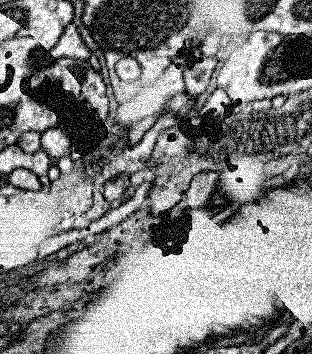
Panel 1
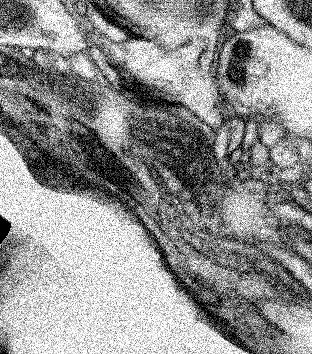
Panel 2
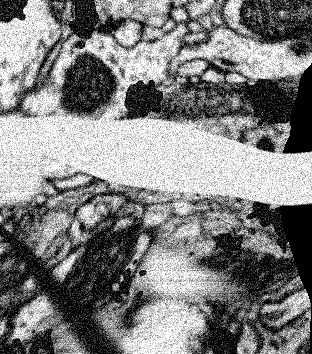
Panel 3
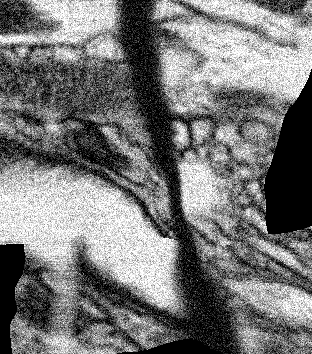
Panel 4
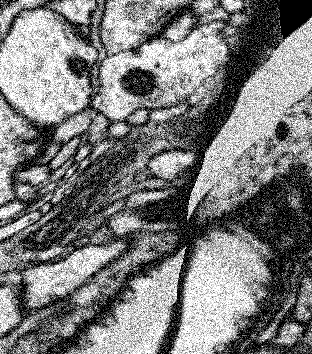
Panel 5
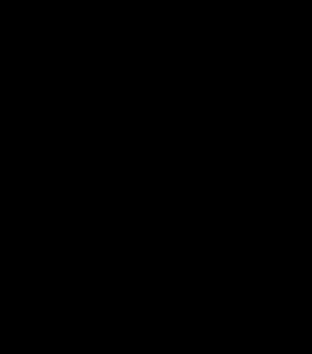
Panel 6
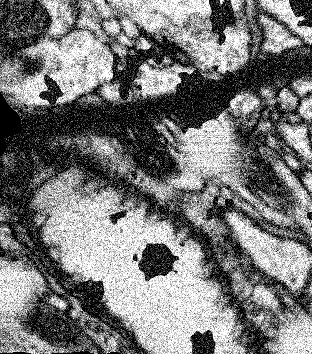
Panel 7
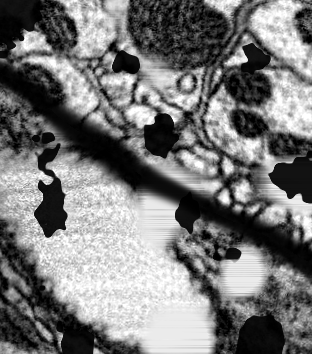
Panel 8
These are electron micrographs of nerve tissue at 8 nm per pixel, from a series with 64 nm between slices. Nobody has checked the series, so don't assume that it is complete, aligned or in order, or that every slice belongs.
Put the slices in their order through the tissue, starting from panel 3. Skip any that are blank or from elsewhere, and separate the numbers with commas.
3, 5, 7, 2, 4, 1, 8

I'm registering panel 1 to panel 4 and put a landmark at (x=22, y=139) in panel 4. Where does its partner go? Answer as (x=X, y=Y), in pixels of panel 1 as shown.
(x=286, y=175)

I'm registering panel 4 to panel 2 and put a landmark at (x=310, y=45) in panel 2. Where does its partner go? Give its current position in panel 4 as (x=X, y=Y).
(x=274, y=29)

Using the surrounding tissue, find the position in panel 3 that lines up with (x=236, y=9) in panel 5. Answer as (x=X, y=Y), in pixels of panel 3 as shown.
(x=183, y=21)

